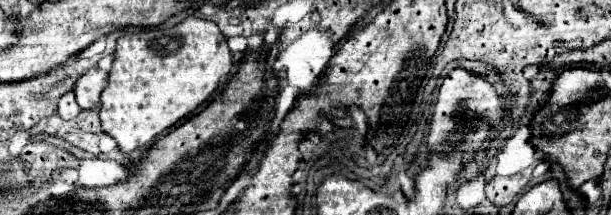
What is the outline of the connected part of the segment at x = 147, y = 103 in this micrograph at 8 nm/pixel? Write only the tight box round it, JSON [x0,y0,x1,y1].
[101,16,231,152]

